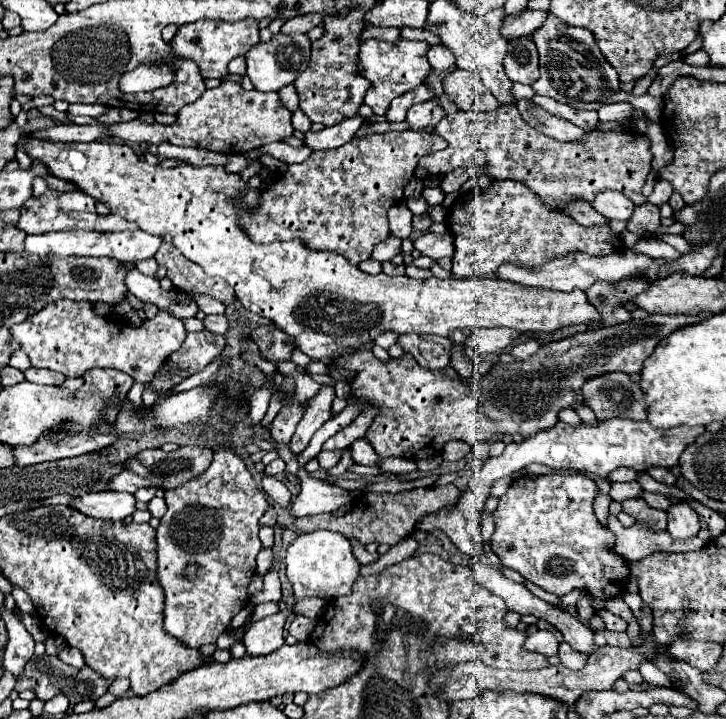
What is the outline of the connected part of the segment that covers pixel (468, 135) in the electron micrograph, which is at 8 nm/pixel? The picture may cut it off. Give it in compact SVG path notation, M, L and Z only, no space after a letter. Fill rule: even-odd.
M445 95L439 97L439 105L447 115L435 129L449 145L443 151L419 159L417 167L425 169L429 177L443 177L457 167L483 167L493 179L515 179L525 183L541 203L557 211L563 211L561 205L577 199L593 203L595 195L605 189L617 189L635 205L647 201L641 187L651 171L653 155L647 137L635 129L607 133L595 129L581 141L561 143L529 127L515 105L503 105L493 113L469 113L461 111Z

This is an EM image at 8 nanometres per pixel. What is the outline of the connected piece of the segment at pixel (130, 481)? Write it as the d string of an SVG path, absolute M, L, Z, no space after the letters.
M121 471L119 475L115 475L115 477L107 483L107 489L111 489L111 491L135 493L139 487L145 487L145 485L151 485L151 483L145 481L143 477L137 477L137 475L131 473L131 471Z

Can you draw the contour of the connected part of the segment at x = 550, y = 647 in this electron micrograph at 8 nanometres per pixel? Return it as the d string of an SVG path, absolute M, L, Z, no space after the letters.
M537 629L535 633L529 633L529 635L527 635L525 649L527 649L527 651L539 651L539 653L543 653L545 657L551 657L551 655L557 655L557 651L559 651L559 641L555 639L555 635L553 635L551 631Z

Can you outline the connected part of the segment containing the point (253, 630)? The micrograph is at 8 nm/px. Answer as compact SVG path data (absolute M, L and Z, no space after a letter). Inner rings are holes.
M279 611L271 617L265 617L253 623L243 637L247 653L257 657L257 655L269 655L277 651L279 647L283 647L285 645L285 639L283 639L285 619L287 619L287 611L285 613Z

